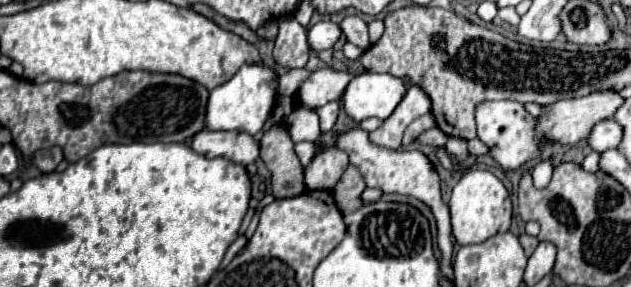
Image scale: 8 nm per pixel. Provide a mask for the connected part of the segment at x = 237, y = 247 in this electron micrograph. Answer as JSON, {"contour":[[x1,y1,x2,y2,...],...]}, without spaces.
{"contour":[[244,235,238,236,238,238,227,249,223,261,230,262,246,245,247,240]]}

